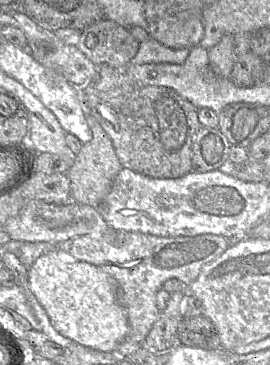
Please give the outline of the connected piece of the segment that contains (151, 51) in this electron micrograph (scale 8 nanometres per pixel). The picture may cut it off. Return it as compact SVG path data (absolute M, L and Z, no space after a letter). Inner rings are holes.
M149 38L139 44L136 55L130 61L132 65L142 64L182 64L187 59L190 49L172 49Z

